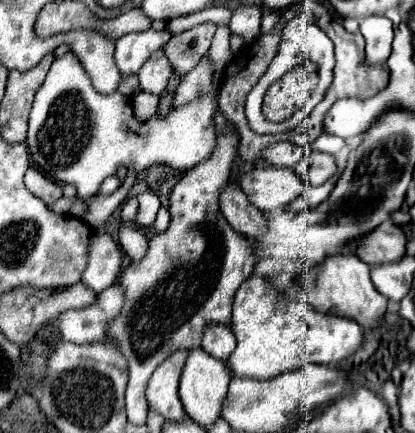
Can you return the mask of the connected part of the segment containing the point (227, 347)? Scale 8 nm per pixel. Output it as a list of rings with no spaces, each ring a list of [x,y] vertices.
[[[208,326],[204,330],[204,340],[202,340],[202,350],[206,350],[210,356],[218,360],[228,360],[228,356],[236,348],[236,336],[228,326]]]

